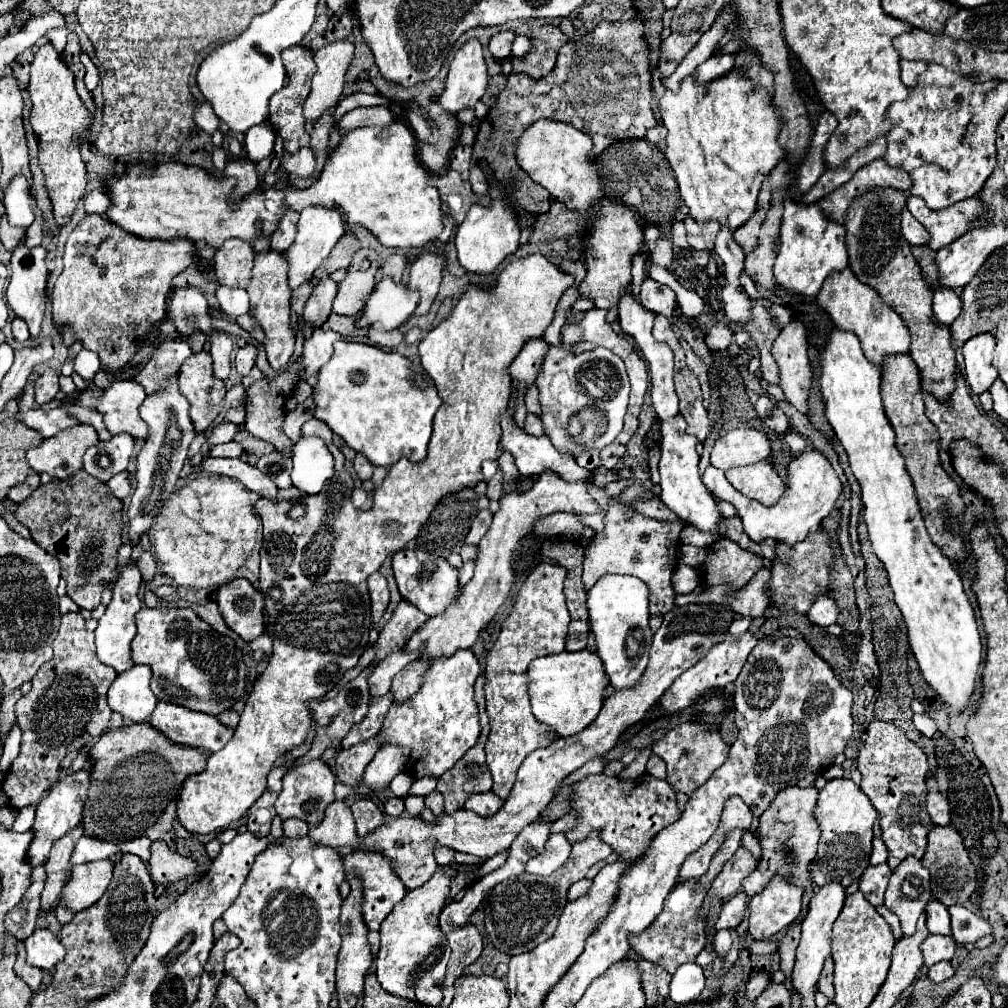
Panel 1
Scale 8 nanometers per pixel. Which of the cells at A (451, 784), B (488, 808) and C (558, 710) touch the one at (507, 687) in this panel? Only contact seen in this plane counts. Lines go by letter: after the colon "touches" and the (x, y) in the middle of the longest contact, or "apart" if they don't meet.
A: touches (488, 733)
B: touches (498, 794)
C: touches (528, 695)

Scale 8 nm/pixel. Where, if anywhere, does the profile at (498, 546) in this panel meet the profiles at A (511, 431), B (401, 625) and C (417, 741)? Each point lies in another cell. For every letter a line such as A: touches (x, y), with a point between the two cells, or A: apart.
A: touches (562, 477)
B: touches (417, 630)
C: touches (451, 655)

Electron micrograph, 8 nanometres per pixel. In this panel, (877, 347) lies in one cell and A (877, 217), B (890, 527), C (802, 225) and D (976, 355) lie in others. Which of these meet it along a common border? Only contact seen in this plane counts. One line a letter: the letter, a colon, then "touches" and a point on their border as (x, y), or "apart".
A: touches (885, 305)
B: touches (860, 346)
C: touches (828, 277)
D: apart

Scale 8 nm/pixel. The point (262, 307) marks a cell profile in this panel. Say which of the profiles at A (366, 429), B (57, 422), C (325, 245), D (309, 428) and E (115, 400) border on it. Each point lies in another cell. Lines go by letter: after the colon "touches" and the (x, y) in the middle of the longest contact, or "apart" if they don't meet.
A: apart
B: apart
C: touches (287, 271)
D: apart
E: apart

